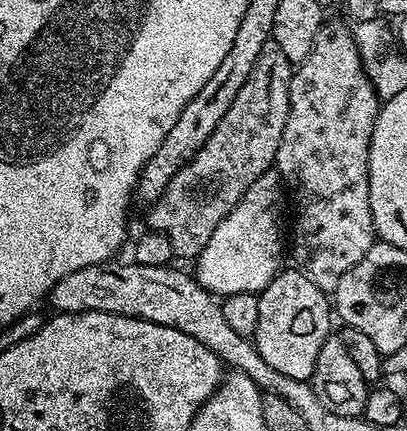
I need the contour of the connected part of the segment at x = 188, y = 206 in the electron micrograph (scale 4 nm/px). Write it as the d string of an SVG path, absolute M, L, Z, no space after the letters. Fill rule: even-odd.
M270 45L267 52L259 56L255 68L251 68L251 74L247 76L239 96L235 96L235 100L205 141L203 148L195 152L190 162L176 170L173 179L165 185L163 193L152 203L153 211L149 214L148 229L165 236L171 242L173 253L178 259L196 259L207 240L211 238L211 232L215 232L219 220L223 220L223 216L227 216L227 212L235 208L243 192L247 192L247 188L255 184L255 180L259 180L259 176L266 174L276 163L279 140L283 136L286 111L289 109L289 85L293 72L294 67L287 60L287 56L283 56L277 46Z

